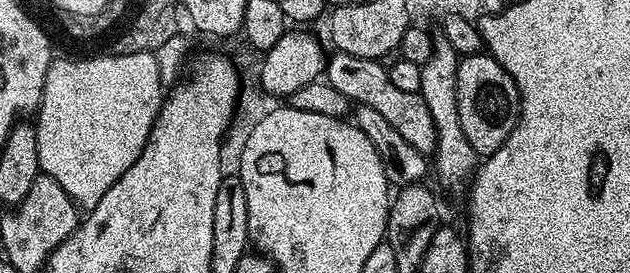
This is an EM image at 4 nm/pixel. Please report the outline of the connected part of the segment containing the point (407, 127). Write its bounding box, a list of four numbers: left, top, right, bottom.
[326,52,436,156]

